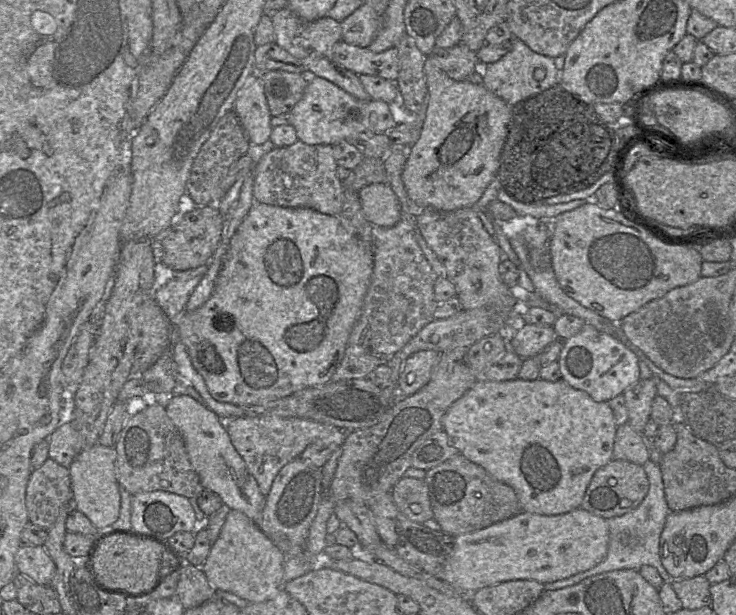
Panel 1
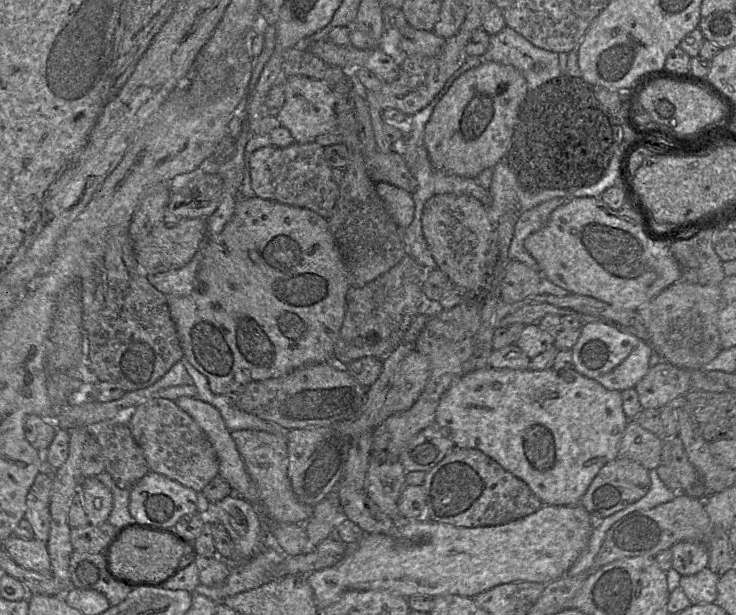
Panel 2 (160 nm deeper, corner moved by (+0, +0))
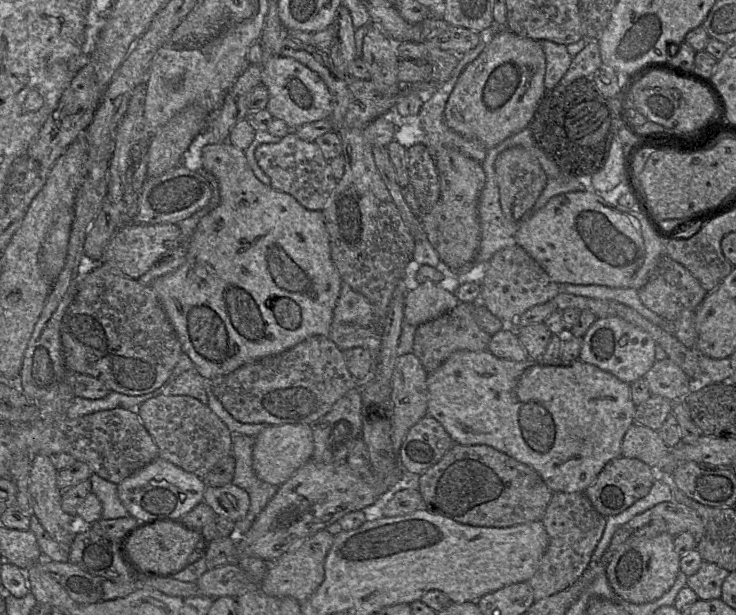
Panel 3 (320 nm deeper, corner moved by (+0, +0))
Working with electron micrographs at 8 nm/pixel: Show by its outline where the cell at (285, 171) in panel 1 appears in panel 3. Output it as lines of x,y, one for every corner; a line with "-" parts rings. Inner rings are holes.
290,131
276,143
259,145
255,150
255,159
258,166
269,177
272,188
290,194
309,210
322,211
336,188
337,180
333,177
329,161
324,158
319,146
314,141
307,142
300,139
295,132

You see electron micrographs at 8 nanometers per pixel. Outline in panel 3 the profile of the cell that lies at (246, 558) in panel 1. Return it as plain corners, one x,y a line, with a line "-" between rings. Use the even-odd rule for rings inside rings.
233,483
222,487
206,486
203,502
211,507
216,516
234,523
242,520
250,508
248,493

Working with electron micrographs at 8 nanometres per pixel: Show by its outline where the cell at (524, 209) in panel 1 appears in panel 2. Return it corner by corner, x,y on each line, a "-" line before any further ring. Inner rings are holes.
505,160
493,168
493,176
489,192
492,203
488,209
489,219
497,224
507,212
523,213
539,204
554,198
570,199
572,192
558,189
542,189
529,192
521,188
517,176

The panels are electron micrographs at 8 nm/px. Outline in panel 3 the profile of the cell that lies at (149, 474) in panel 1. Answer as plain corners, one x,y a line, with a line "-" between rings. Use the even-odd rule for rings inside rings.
158,395
140,404
136,414
157,445
158,457
202,479
222,458
231,455
232,432
206,404
191,396

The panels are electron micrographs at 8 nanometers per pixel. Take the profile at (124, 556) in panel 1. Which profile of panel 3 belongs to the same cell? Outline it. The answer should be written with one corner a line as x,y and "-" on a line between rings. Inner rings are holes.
157,522
132,533
127,540
127,550
141,568
167,572
176,570
185,563
196,548
200,535
199,531
190,531
180,524

